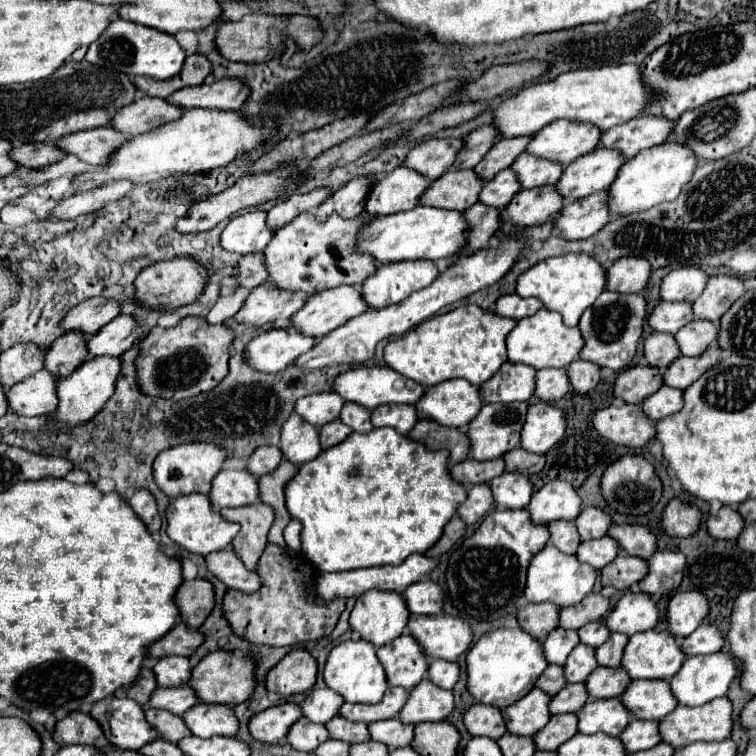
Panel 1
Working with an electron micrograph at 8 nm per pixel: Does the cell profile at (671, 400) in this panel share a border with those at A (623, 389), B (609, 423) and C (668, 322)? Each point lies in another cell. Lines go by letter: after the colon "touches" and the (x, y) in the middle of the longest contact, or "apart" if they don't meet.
A: touches (652, 394)
B: touches (646, 414)
C: apart

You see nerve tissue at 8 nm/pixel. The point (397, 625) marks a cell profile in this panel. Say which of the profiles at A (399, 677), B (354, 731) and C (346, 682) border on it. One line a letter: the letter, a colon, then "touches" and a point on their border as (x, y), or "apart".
A: touches (392, 640)
B: apart
C: touches (370, 642)

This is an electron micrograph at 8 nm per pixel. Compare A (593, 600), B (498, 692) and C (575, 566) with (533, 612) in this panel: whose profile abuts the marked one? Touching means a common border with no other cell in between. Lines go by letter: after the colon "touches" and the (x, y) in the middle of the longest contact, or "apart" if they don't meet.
A: touches (559, 617)
B: touches (531, 635)
C: touches (546, 601)

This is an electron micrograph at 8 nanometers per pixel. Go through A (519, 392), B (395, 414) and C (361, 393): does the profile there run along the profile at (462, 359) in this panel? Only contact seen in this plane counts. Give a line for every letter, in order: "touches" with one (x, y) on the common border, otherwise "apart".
A: touches (494, 374)
B: apart
C: touches (406, 376)

